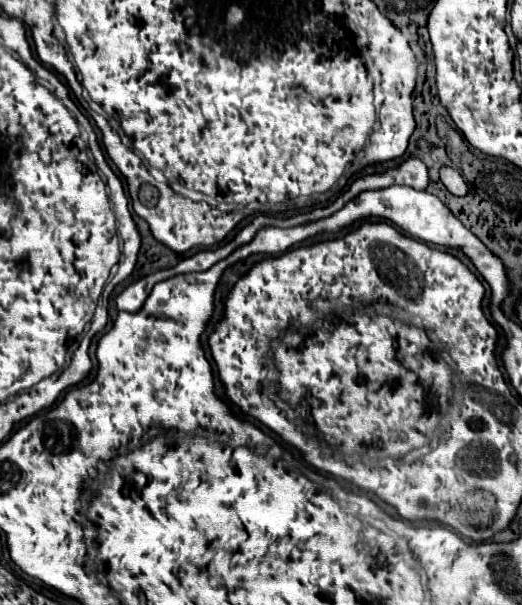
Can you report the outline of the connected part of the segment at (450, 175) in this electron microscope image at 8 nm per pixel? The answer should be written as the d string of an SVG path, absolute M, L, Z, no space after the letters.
M444 166L440 170L440 180L448 188L450 194L454 194L454 196L466 196L468 194L468 184L464 182L464 178L454 168Z

